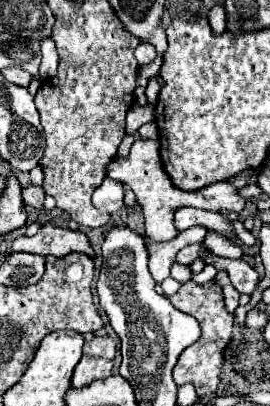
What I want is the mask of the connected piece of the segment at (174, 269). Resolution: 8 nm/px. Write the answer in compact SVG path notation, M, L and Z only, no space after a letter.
M174 262L171 266L170 276L181 283L185 283L191 280L193 274L191 273L189 266L184 266Z

